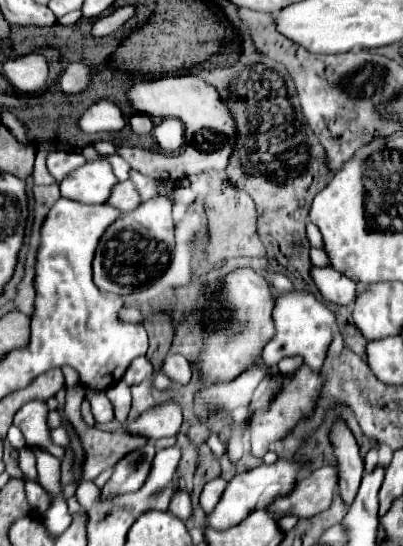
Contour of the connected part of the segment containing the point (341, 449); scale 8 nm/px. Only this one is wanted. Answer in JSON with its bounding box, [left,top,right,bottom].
[329,419,363,505]

